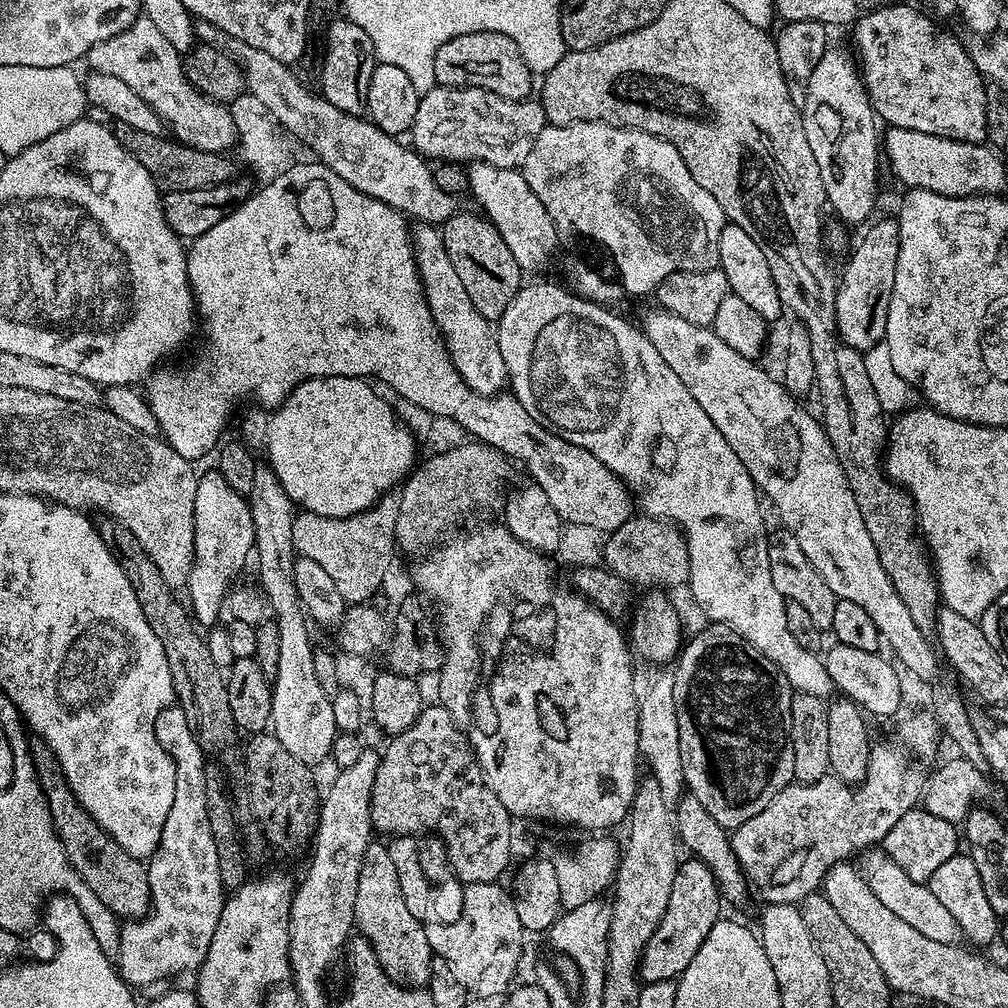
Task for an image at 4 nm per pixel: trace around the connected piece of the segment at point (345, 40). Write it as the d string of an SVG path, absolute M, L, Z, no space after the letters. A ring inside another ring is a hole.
M333 18L327 21L328 33L324 36L324 61L320 64L319 95L330 106L342 110L351 116L360 116L365 111L364 95L373 68L378 61L372 51L370 37L362 26L347 18Z

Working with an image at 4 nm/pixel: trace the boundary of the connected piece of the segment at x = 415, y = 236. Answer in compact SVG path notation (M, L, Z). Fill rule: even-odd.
M417 223L411 229L412 253L416 259L416 272L420 275L420 284L424 288L424 301L438 326L444 345L458 374L480 396L494 396L505 391L508 384L506 362L502 362L502 350L496 341L493 321L478 314L466 286L458 279L454 271L454 262L446 254L444 238L439 227Z

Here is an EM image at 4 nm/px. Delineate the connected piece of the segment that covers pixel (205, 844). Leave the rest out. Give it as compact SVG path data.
M178 706L165 708L155 717L153 727L159 733L162 749L172 752L174 806L170 806L170 814L166 814L160 844L146 864L152 907L143 920L129 920L121 927L120 953L114 957L124 983L136 990L199 969L206 950L210 950L210 942L218 935L226 899L222 874L218 870L218 846L214 846L210 834L210 814L206 814L209 765L205 754L190 730L190 722L186 722L186 714Z

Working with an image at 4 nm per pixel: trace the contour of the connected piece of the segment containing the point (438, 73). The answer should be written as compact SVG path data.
M493 32L462 34L447 40L434 54L434 78L437 85L446 88L481 88L507 100L526 100L534 92L534 74L526 66L522 50L506 34Z

